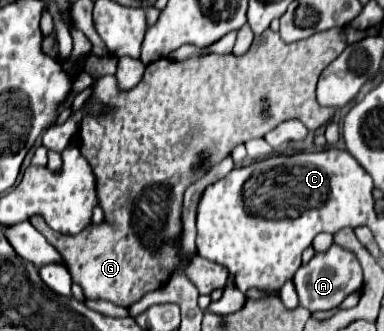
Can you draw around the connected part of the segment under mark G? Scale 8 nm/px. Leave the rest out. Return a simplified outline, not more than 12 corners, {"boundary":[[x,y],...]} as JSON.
{"boundary":[[342,28],[98,78],[80,150],[102,226],[32,226],[86,298],[182,266],[186,188],[238,144],[310,132]]}

